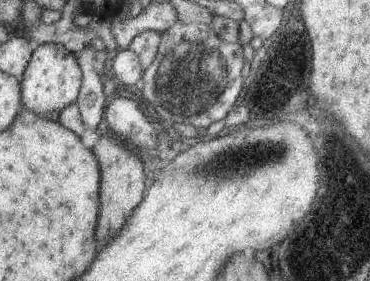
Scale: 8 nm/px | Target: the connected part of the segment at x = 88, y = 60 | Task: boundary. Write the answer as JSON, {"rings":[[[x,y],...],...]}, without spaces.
{"rings":[[[91,43],[84,44],[84,47],[76,54],[83,71],[83,86],[77,104],[81,111],[83,124],[86,128],[94,130],[95,126],[99,124],[99,120],[103,118],[105,96],[103,96],[99,76],[93,68],[93,64],[97,64],[97,60],[93,58],[91,49]]]}

